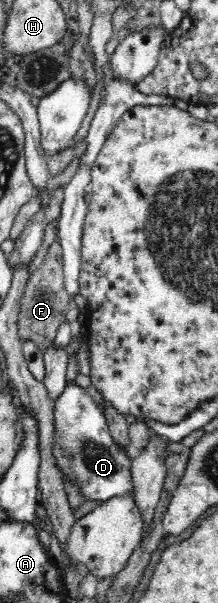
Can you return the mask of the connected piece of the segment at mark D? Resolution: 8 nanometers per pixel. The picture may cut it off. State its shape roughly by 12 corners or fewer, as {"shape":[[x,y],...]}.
{"shape":[[89,393],[55,402],[53,455],[90,500],[134,497],[133,453]]}

